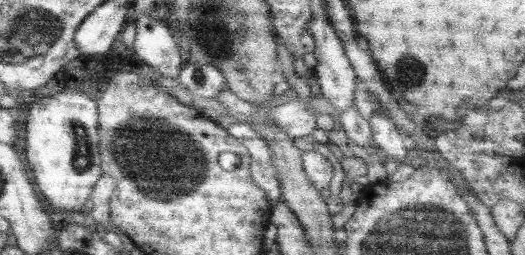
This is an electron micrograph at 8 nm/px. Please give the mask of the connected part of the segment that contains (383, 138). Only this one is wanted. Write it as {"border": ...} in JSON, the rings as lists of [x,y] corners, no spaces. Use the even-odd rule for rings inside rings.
{"border":[[[372,115],[370,123],[375,147],[382,149],[388,159],[396,159],[400,164],[406,156],[412,155],[405,147],[403,132],[384,115]]]}

